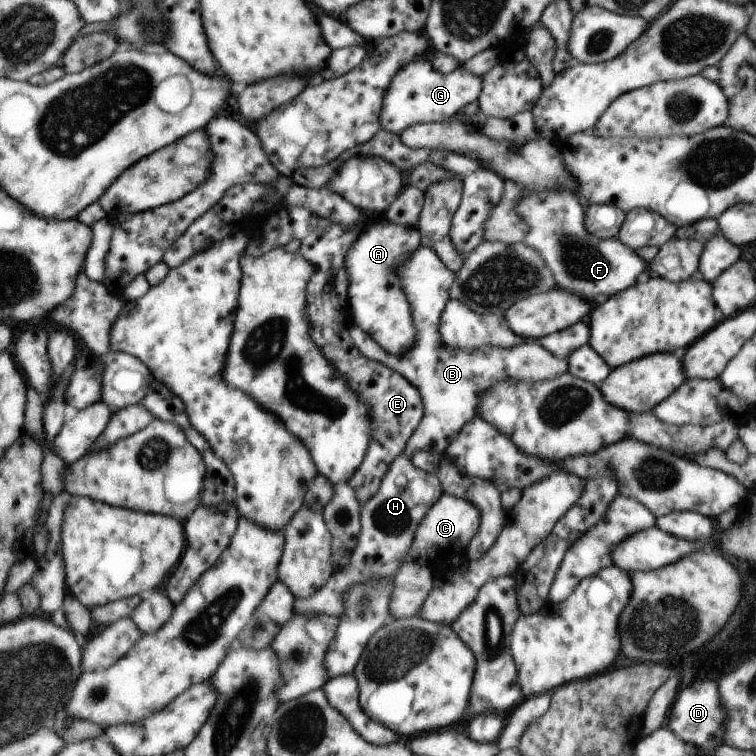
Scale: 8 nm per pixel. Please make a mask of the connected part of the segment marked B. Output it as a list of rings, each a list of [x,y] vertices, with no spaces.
[[[419,246],[407,256],[401,266],[395,268],[395,275],[399,278],[399,287],[409,304],[411,323],[416,332],[413,346],[398,357],[381,348],[381,345],[355,322],[348,330],[352,343],[366,359],[381,363],[403,375],[421,397],[423,414],[419,426],[411,434],[409,444],[406,443],[404,448],[407,458],[429,448],[435,448],[438,453],[445,452],[465,422],[476,416],[474,408],[480,392],[495,381],[512,378],[537,382],[567,371],[565,359],[555,358],[535,341],[525,341],[511,348],[484,346],[470,351],[451,350],[446,347],[438,333],[438,322],[450,298],[448,290],[454,282],[454,272],[450,271],[431,249]]]

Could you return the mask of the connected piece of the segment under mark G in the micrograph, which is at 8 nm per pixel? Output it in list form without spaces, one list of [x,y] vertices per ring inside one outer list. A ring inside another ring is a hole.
[[[429,56],[425,60],[413,59],[411,63],[405,63],[404,67],[396,72],[392,82],[389,83],[388,90],[385,91],[379,116],[380,127],[398,135],[404,128],[413,126],[415,123],[449,119],[469,103],[475,103],[481,90],[483,90],[482,75],[474,75],[461,66],[449,74],[439,74],[433,70]]]

